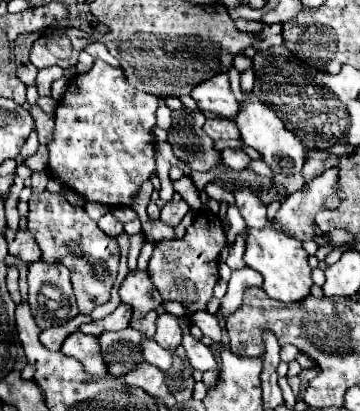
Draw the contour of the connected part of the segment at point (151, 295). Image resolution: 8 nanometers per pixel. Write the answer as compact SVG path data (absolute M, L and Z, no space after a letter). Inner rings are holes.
M148 270L128 272L124 284L120 286L120 298L124 304L132 306L134 320L146 316L150 310L156 310L162 304L162 298L152 284Z

